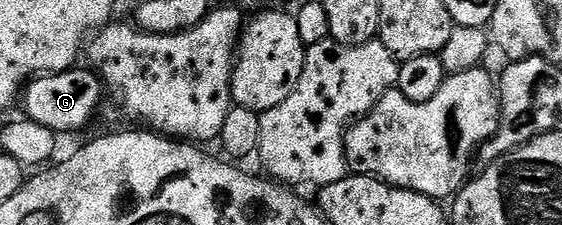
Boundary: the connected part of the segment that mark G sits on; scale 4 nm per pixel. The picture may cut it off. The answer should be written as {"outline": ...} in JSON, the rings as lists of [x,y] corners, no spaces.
{"outline":[[[75,66],[68,72],[47,74],[29,81],[20,97],[20,108],[26,111],[23,112],[25,119],[40,122],[40,126],[48,126],[55,134],[80,131],[104,104],[101,79],[93,71],[83,68]]]}

